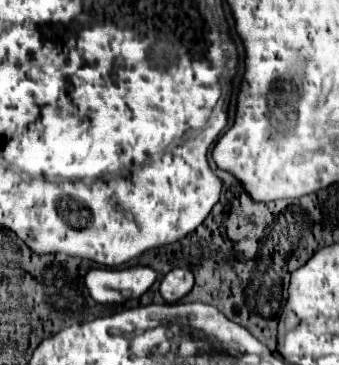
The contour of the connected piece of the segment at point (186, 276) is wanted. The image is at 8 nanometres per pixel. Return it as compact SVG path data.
M174 268L170 270L160 284L160 294L166 302L174 304L178 300L182 300L194 286L194 276L190 270L186 268Z

